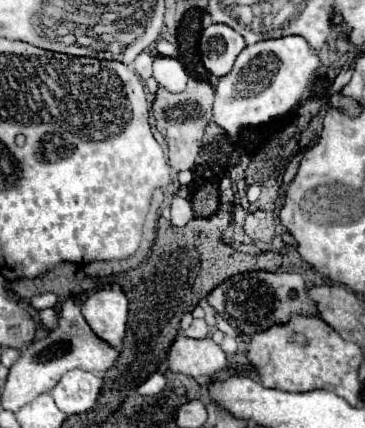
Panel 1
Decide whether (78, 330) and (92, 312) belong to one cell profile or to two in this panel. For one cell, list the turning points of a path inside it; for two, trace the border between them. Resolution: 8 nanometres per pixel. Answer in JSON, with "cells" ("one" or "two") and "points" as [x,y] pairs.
{"cells":"two","points":[[81,302],[80,307],[83,318],[91,327],[91,330],[103,342],[107,342],[111,348],[119,350]]}

